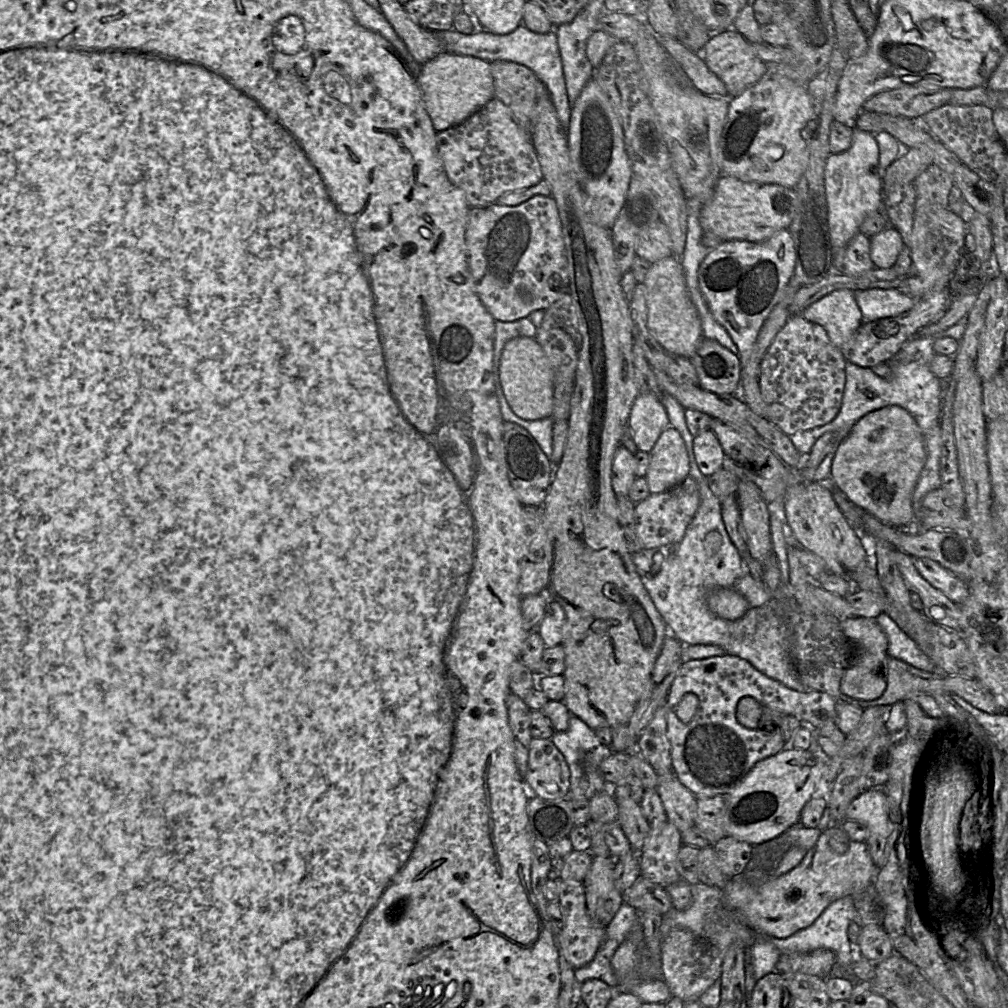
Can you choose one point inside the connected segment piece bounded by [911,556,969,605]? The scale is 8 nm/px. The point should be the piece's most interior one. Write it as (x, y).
(955, 588)

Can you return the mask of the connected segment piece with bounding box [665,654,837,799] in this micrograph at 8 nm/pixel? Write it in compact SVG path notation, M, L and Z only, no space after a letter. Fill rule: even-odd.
M729 654L713 656L705 659L693 659L683 663L673 680L665 701L667 712L667 736L671 746L673 772L679 781L699 797L726 795L760 760L775 755L787 745L780 727L774 720L764 722L763 728L747 728L736 718L736 707L743 697L752 697L762 706L762 712L767 710L777 715L793 715L810 727L822 727L827 723L835 723L837 700L825 692L816 690L796 691L774 680L748 661ZM687 693L693 693L698 698L695 714L689 722L683 722L676 709Z

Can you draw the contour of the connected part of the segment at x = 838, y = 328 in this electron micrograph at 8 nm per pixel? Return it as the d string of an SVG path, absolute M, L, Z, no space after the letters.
M850 289L835 290L821 297L800 314L822 326L830 341L841 350L862 324L861 310Z

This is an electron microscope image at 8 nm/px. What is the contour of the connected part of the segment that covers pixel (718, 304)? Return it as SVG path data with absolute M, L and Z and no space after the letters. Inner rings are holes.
M787 228L761 242L723 241L707 254L698 271L699 288L713 317L726 329L738 348L737 355L742 369L735 395L762 417L766 416L766 405L760 392L758 377L746 373L746 366L757 335L771 310L780 301L794 274L795 264L794 241Z

